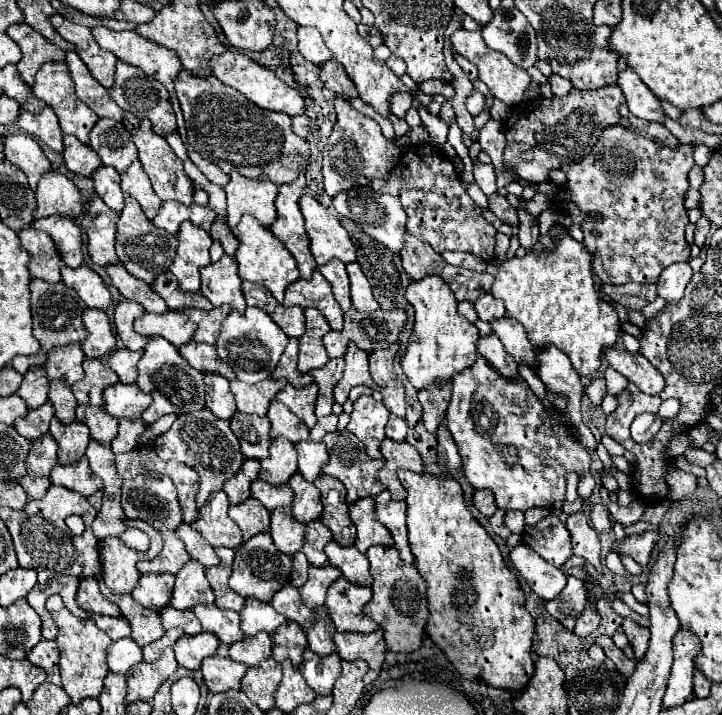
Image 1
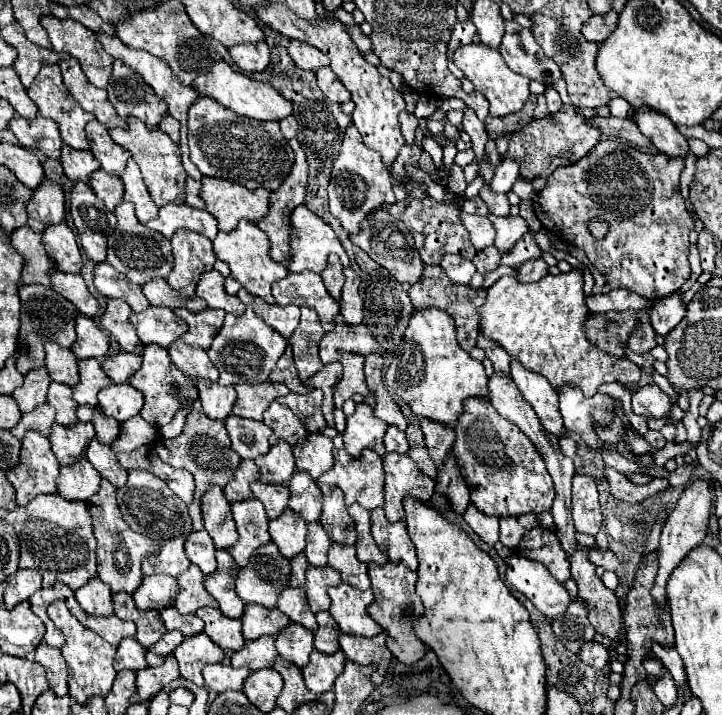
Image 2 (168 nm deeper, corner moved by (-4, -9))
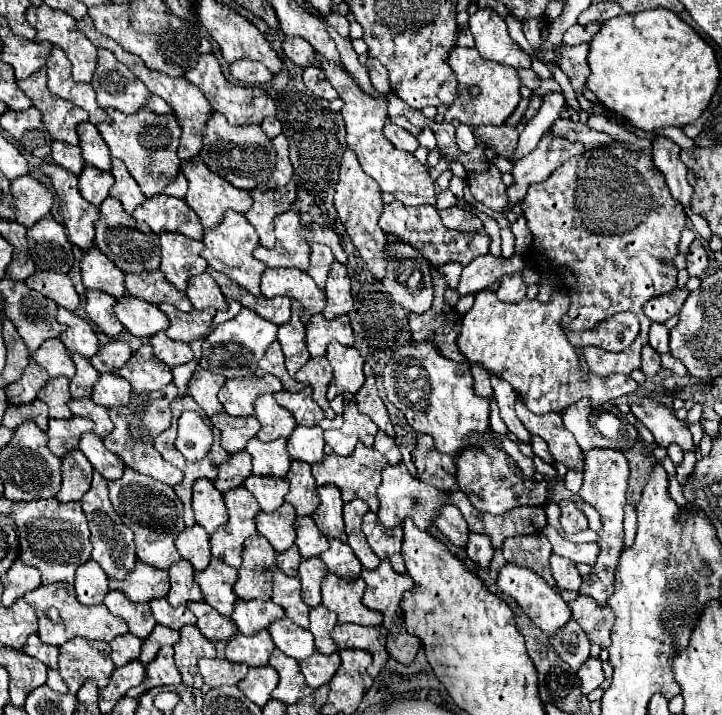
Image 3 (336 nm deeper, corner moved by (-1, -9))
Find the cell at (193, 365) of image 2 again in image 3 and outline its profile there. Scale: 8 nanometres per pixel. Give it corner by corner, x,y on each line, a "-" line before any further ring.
156,333
150,339
150,343
154,349
154,355
160,361
164,361
168,367
176,367
176,365
182,365
182,363
188,363
194,359
194,351
190,349
190,345
174,341
174,339
166,337
166,333

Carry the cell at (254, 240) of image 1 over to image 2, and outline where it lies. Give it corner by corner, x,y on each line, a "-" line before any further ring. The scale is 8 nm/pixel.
241,221
231,233
217,233
217,237
213,239
213,251
215,251
215,257
225,261
231,269
231,277
235,281
239,281
249,293
265,299
267,303
275,303
273,301
273,295
271,295
271,283
285,277
287,275
287,269
283,269
283,265
275,263
271,257
269,257
269,241
265,237
265,233
261,233
261,229
257,229
255,223
251,221

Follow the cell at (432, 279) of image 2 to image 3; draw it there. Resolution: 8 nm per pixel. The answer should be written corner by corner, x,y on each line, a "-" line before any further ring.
434,267
432,269
434,283
434,301
426,313
410,313
410,331
414,341
434,341
442,355
452,361
466,361
462,353
458,353
458,333
462,331
462,315
456,307
448,305
444,299
444,291
450,289
444,273

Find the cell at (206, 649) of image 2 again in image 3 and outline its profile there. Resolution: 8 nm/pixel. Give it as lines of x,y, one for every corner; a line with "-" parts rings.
186,625
180,629
180,641
174,645
174,661
182,675
182,683
200,689
202,675
198,673
198,659
216,657
216,647
208,641
196,625

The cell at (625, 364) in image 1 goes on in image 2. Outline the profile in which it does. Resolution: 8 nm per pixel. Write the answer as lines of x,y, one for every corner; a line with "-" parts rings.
657,385
637,387
633,389
633,411
647,419
669,419
671,399

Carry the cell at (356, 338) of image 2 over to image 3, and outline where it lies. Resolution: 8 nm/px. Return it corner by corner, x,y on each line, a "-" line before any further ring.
314,315
306,325
306,345
312,357
326,355
328,343
338,341
344,345
354,345
354,329
346,315
338,319
326,319
322,315

